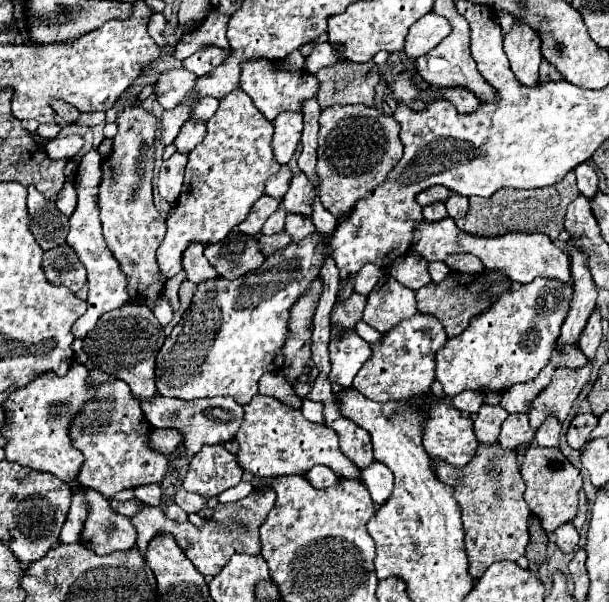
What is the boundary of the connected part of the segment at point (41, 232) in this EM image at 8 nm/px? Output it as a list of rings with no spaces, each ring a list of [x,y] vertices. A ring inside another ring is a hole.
[[[29,186],[27,208],[31,218],[31,232],[43,250],[51,250],[55,246],[65,244],[65,236],[69,232],[69,218],[63,216],[53,200],[43,198],[35,186]]]

